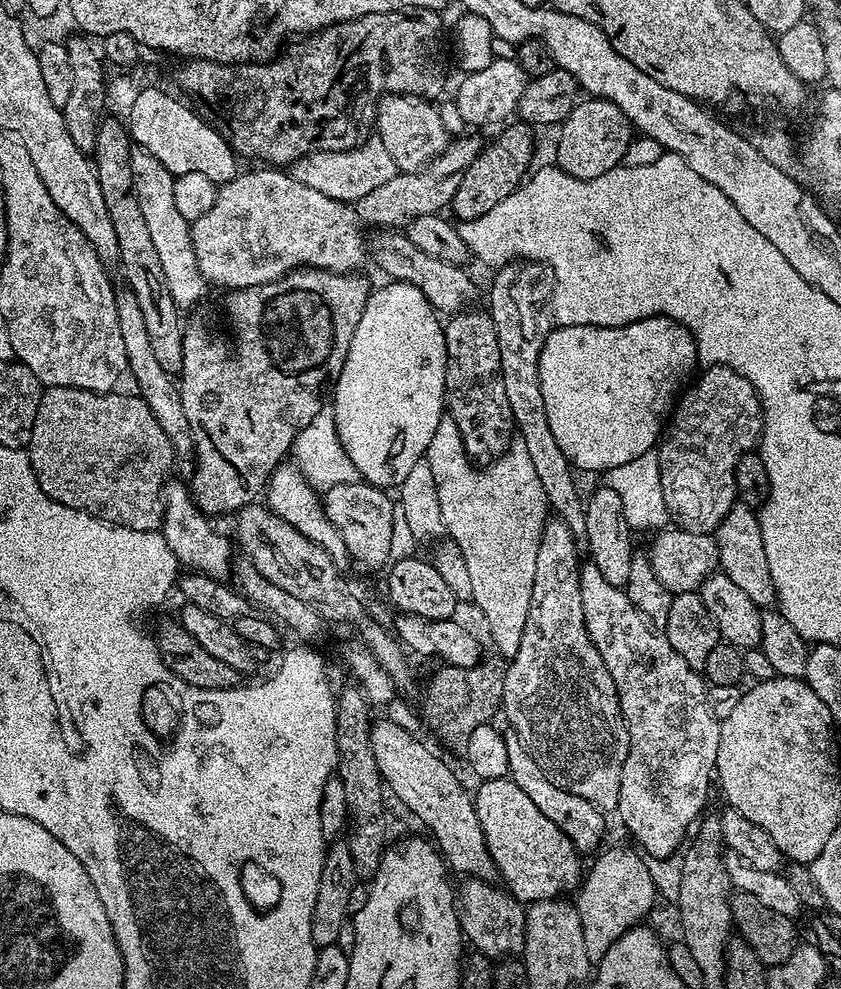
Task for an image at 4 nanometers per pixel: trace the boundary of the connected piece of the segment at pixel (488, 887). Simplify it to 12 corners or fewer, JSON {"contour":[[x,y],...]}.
{"contour":[[495,883],[458,888],[460,929],[475,951],[524,951],[525,905]]}

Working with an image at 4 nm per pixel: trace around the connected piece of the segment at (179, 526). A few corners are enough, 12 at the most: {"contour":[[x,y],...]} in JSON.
{"contour":[[164,485],[164,537],[185,569],[227,577],[232,540],[193,502]]}

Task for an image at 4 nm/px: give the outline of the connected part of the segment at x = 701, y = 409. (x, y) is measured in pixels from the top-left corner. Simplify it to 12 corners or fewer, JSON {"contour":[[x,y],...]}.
{"contour":[[711,365],[658,442],[671,519],[712,534],[738,503],[760,396]]}

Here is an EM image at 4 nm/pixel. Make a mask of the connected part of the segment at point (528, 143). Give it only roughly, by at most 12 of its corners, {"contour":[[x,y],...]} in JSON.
{"contour":[[509,123],[470,162],[450,205],[494,210],[533,167],[533,129]]}

